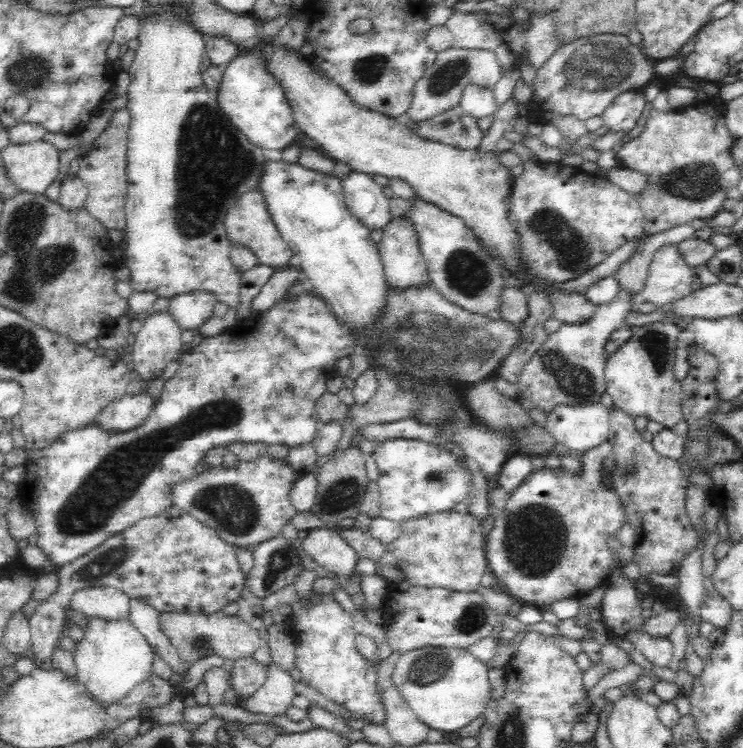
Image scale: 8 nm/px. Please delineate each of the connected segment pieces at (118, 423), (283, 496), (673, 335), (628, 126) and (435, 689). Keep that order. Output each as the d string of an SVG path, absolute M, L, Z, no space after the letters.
M147 391L134 395L126 394L106 406L94 425L114 432L133 430L146 421L154 404L155 399Z
M268 454L260 456L253 462L238 460L234 468L229 470L220 466L219 468L208 467L207 472L201 476L196 476L193 480L180 482L172 488L172 501L176 507L193 516L205 526L214 530L218 538L233 545L235 548L252 548L270 538L279 537L283 534L283 528L297 512L291 507L288 498L288 491L291 484L302 476L294 473L292 467L284 462L270 460Z
M665 322L640 326L631 332L630 338L614 354L608 356L605 364L605 385L606 391L614 402L613 407L617 407L632 419L644 417L648 421L662 425L664 429L672 429L683 420L681 381L674 374L677 338L680 331L676 324L666 324Z
M643 89L620 93L601 114L603 125L612 132L632 130L646 103Z
M458 647L410 649L400 655L391 679L420 722L442 732L456 732L470 724L491 700L489 665Z

